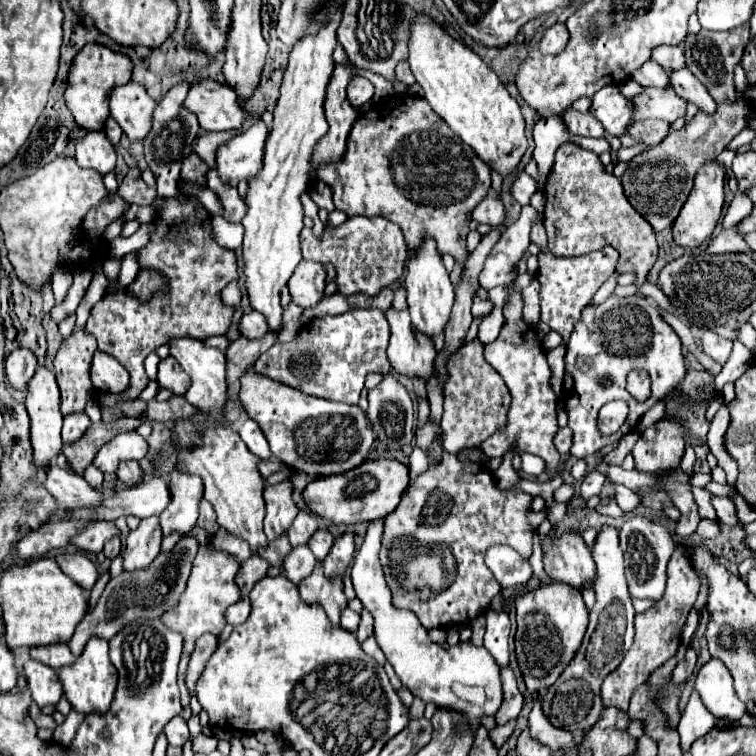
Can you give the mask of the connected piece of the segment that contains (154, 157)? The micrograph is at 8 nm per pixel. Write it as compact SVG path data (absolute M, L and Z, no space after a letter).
M182 82L178 86L172 86L162 102L154 110L154 122L152 130L144 140L144 156L148 162L148 168L154 172L158 182L158 196L176 196L178 192L178 174L182 160L192 152L192 140L198 136L198 118L194 112L190 112L184 106L188 94L188 82Z

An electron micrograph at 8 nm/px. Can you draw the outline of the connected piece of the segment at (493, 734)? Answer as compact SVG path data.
M510 720L508 724L504 724L504 726L496 726L496 728L492 728L488 734L490 734L490 738L494 740L494 744L496 744L496 748L500 748L506 740L508 740L508 736L514 732L514 728L516 728L516 720Z

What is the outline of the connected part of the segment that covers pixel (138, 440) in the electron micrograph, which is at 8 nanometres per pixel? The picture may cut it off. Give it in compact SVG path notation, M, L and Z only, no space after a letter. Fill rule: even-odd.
M126 432L122 436L116 436L110 444L104 444L104 448L94 458L94 466L102 472L116 472L118 462L122 460L140 460L146 456L146 440L136 432Z

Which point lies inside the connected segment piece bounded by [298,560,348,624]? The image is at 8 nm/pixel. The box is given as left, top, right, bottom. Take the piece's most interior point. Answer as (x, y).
(329, 592)

